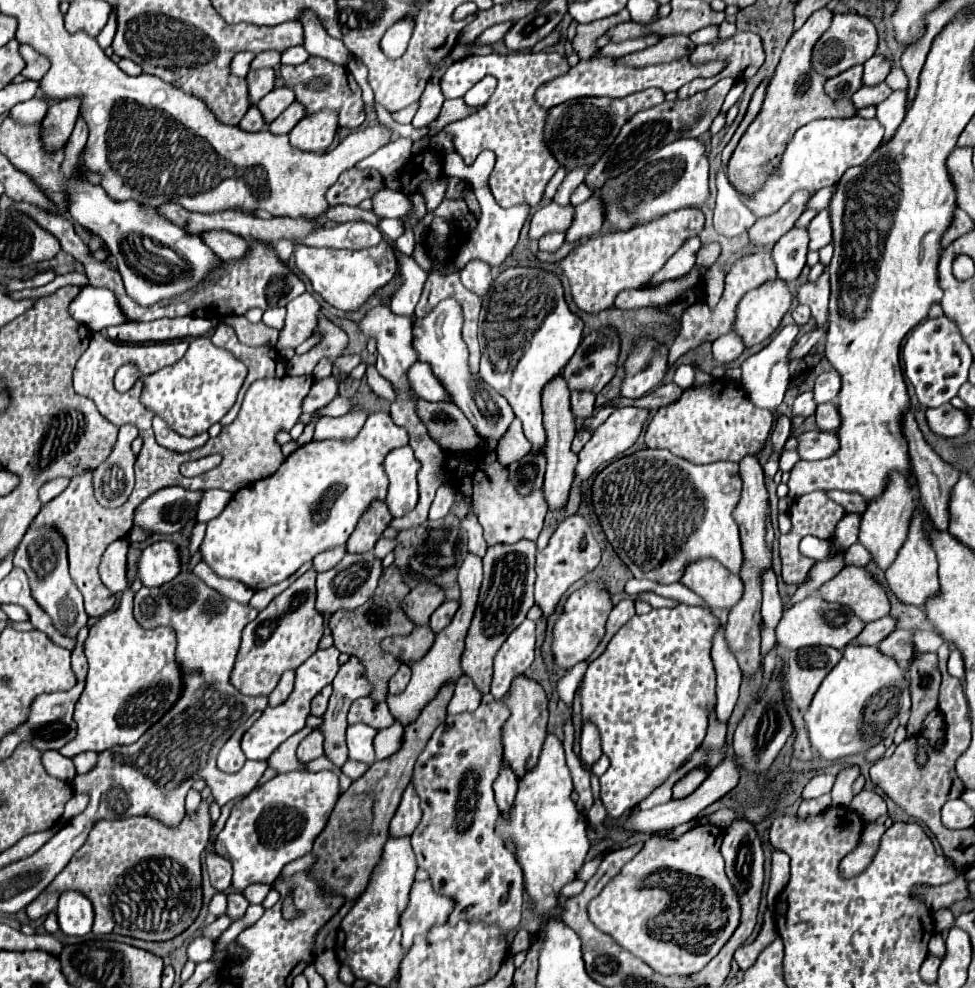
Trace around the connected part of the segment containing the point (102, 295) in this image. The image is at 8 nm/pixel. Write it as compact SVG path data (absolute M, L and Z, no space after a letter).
M84 287L70 305L70 315L80 323L88 325L92 331L102 331L110 325L122 325L130 319L118 305L112 291L100 287Z

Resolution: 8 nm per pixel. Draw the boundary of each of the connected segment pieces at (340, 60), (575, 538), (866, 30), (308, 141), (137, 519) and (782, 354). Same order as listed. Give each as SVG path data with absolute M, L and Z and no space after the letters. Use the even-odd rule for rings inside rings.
M302 11L298 21L304 27L304 47L310 55L324 57L336 65L346 67L350 61L350 51L344 47L342 41L330 37L322 23L318 21L318 15L314 11Z
M580 513L572 515L570 519L562 521L558 525L546 551L538 551L538 555L536 555L536 573L538 573L536 603L542 609L544 621L556 611L556 605L562 599L562 595L568 591L568 587L572 583L576 583L578 579L582 579L586 573L590 573L600 563L600 553L602 553L600 545L594 539L588 521Z
M836 13L832 17L832 25L814 47L812 67L830 79L854 65L866 63L876 53L876 47L878 47L878 33L870 19L858 13Z
M322 109L318 113L306 115L292 131L290 131L290 143L302 151L314 151L322 153L330 147L334 141L334 135L338 131L338 111Z
M166 487L146 499L134 513L134 525L154 533L176 533L188 521L196 521L198 503L204 491L188 491L182 487ZM192 507L192 517L190 517Z
M790 323L786 327L780 329L780 333L758 353L750 355L744 363L742 363L742 387L744 391L748 391L748 397L752 399L752 403L760 408L775 411L778 405L784 399L784 391L788 389L790 383L790 371L788 371L788 353L792 349L792 343L798 335L798 325Z

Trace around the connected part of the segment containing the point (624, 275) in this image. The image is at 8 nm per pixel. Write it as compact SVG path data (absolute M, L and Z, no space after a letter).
M678 209L666 213L646 225L638 225L630 231L612 231L590 237L580 243L558 267L570 279L570 289L576 305L588 313L598 313L612 307L614 297L624 289L646 287L656 271L678 251L680 243L694 237L704 227L704 215L698 209Z

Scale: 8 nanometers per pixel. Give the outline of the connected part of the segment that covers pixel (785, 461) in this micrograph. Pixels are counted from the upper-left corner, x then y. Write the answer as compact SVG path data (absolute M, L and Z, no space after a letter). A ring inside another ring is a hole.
M786 449L786 451L782 451L782 455L780 455L780 469L782 469L782 471L790 471L798 461L800 461L798 449Z

